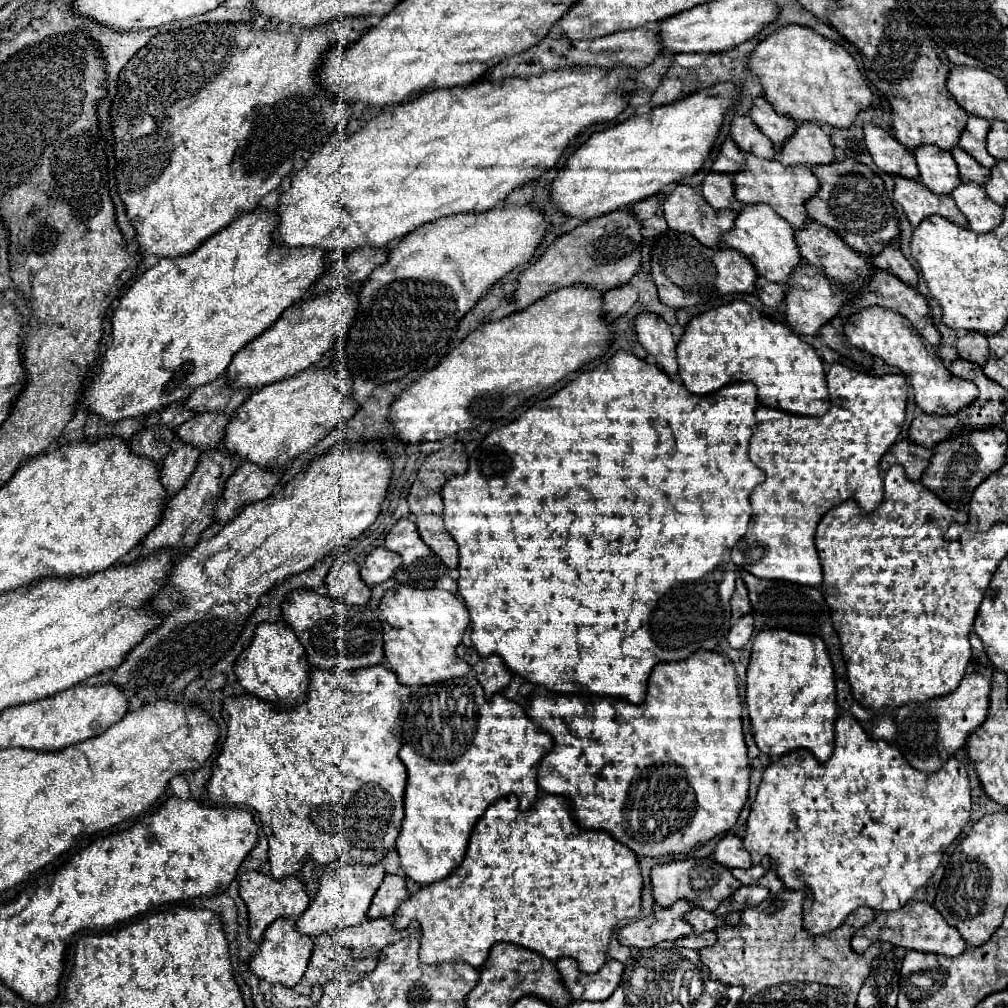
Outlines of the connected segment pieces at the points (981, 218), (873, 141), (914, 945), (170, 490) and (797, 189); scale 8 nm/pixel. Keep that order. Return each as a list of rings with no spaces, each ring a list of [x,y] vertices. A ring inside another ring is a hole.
[[[962,182],[954,192],[952,198],[956,200],[956,206],[960,212],[968,218],[968,226],[972,232],[992,232],[1002,222],[1004,208],[992,202],[982,186],[976,186],[976,182]]]
[[[874,124],[864,126],[866,148],[874,160],[874,164],[888,174],[918,178],[918,168],[910,150],[900,144],[894,136]]]
[[[908,902],[906,906],[894,912],[876,912],[874,920],[868,926],[856,930],[852,938],[852,948],[864,952],[876,940],[892,942],[894,946],[904,946],[908,950],[934,952],[946,956],[958,956],[966,950],[966,942],[964,938],[960,938],[960,932],[954,926],[948,926],[948,922],[944,922],[944,916],[932,904],[926,902]]]
[[[174,438],[172,450],[168,452],[160,468],[160,480],[168,498],[178,494],[186,486],[188,478],[196,472],[198,458],[200,458],[200,452],[196,448],[182,444],[178,438]]]
[[[750,152],[744,154],[744,170],[732,174],[732,184],[736,190],[736,200],[742,204],[754,204],[754,202],[764,202],[768,204],[778,216],[788,220],[796,230],[804,226],[806,222],[806,210],[804,202],[816,194],[818,190],[818,180],[810,172],[808,166],[784,166],[778,160],[762,160]]]

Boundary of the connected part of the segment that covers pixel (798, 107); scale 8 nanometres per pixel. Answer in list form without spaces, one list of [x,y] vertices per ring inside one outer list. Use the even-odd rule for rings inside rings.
[[[800,24],[780,26],[750,52],[746,68],[760,80],[764,98],[776,112],[792,116],[796,122],[826,122],[848,128],[854,116],[874,104],[874,94],[866,86],[856,60],[834,40]]]

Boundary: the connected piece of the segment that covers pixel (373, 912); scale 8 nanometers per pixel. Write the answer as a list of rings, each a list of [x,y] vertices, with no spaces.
[[[386,874],[368,908],[368,918],[392,918],[394,910],[410,896],[406,880],[396,874]]]

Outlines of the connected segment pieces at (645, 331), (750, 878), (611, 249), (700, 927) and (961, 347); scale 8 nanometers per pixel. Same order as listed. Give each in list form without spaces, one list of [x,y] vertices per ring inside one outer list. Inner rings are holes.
[[[640,312],[634,320],[638,342],[642,348],[656,358],[656,364],[666,372],[674,374],[676,364],[676,342],[670,332],[670,326],[656,312]]]
[[[758,864],[758,866],[750,866],[748,870],[732,868],[730,872],[732,872],[732,876],[734,876],[736,880],[740,880],[742,884],[752,884],[752,882],[756,882],[758,878],[762,878],[762,876],[766,874],[766,870],[764,870],[760,864]]]
[[[628,208],[584,222],[572,232],[558,236],[530,268],[520,272],[518,286],[510,294],[510,302],[516,306],[516,310],[524,310],[552,290],[568,288],[574,284],[584,284],[598,290],[600,294],[612,288],[620,288],[634,276],[640,266],[640,240],[640,222],[632,218]]]
[[[692,908],[684,918],[694,926],[696,934],[702,934],[706,930],[714,930],[718,926],[718,918],[712,912],[706,912],[700,908]]]
[[[968,332],[966,336],[960,336],[956,342],[958,356],[976,364],[984,364],[988,360],[988,342],[984,334]]]

